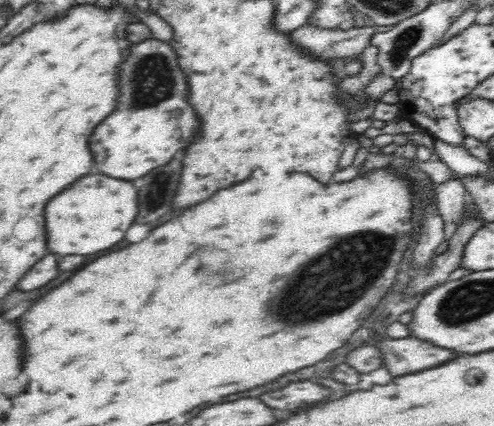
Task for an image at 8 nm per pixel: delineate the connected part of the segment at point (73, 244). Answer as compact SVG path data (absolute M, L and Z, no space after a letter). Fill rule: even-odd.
M106 174L86 176L78 184L70 186L62 196L46 206L48 246L52 252L66 254L96 254L120 244L126 238L126 230L138 216L138 190L128 180L116 180Z

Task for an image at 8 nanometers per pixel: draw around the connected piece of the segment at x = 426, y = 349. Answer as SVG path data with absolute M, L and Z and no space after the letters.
M414 336L402 338L402 340L384 340L379 347L384 352L388 370L394 376L430 370L462 354L456 350L434 346L430 340L420 340Z

